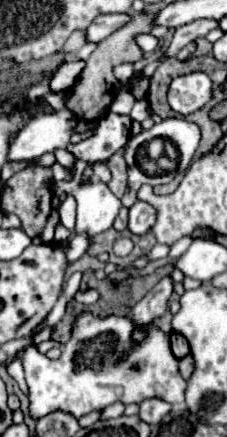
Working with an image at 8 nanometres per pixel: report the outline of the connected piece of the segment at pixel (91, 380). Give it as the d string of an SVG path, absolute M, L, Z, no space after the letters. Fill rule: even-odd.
M85 312L75 322L73 336L63 346L59 360L49 360L37 350L35 344L29 344L23 350L21 362L25 370L25 382L29 386L31 416L39 418L55 408L63 408L75 418L81 418L83 414L101 410L117 400L125 404L143 402L145 398L161 398L169 404L185 402L187 382L179 374L179 360L171 352L169 336L151 326L143 344L131 344L131 328L135 326L129 318L95 318L93 314ZM115 354L127 354L127 360L117 362Z

